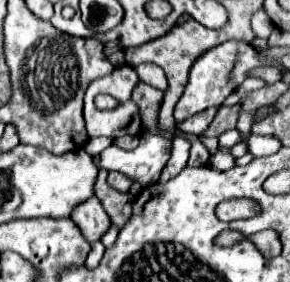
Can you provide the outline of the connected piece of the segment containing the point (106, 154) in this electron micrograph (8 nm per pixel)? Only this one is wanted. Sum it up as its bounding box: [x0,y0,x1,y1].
[96,133,172,187]

